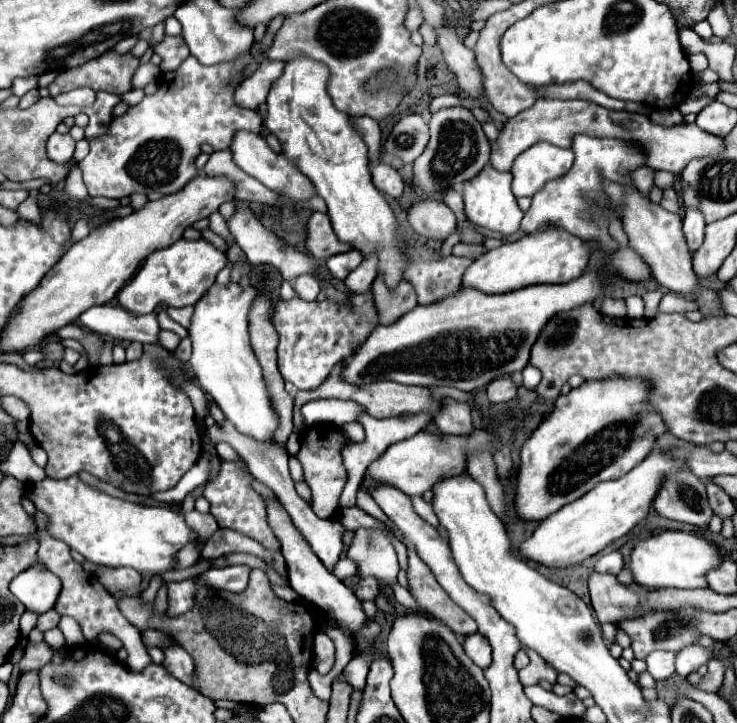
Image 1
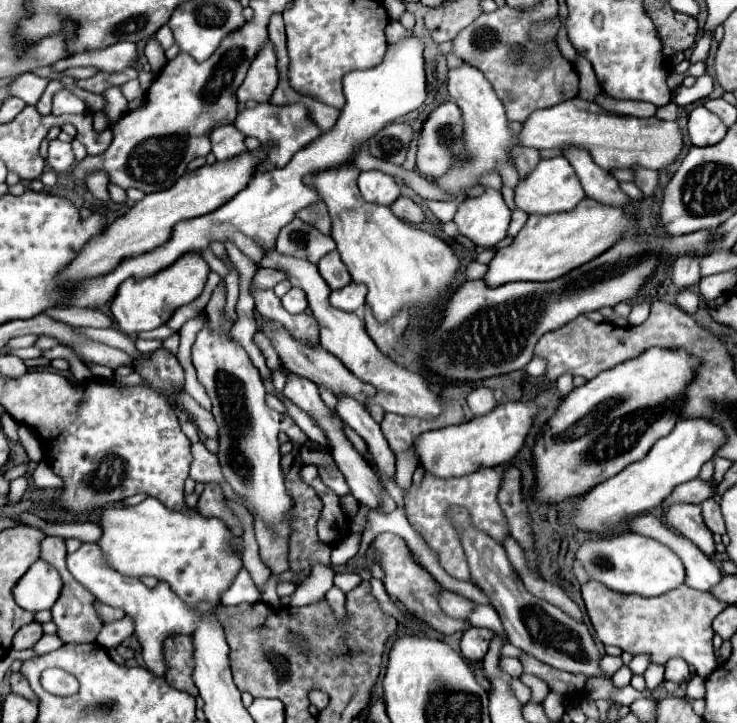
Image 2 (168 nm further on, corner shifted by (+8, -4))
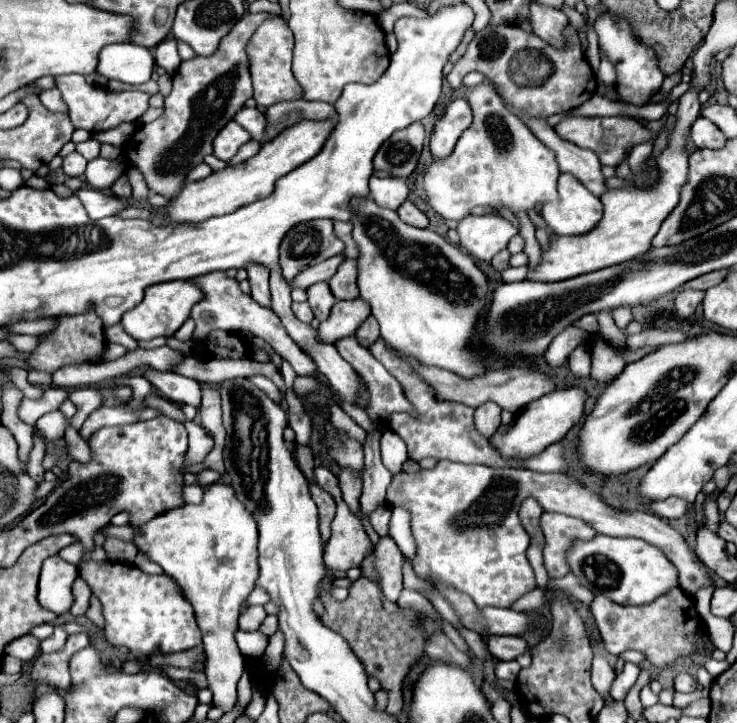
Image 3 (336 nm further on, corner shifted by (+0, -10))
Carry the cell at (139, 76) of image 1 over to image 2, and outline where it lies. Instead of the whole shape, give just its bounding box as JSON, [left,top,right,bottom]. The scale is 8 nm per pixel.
[104,86,128,124]

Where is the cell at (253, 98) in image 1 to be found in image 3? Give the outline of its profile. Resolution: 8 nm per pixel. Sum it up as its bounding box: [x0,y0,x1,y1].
[246,14,302,106]

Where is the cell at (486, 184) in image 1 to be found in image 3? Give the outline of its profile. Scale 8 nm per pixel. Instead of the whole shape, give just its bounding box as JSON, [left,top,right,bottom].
[458,214,518,262]

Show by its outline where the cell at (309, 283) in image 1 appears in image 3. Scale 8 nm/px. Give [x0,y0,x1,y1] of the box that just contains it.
[292,302,314,322]

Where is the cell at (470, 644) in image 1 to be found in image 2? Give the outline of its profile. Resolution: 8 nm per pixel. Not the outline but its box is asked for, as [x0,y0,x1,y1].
[460,628,492,662]

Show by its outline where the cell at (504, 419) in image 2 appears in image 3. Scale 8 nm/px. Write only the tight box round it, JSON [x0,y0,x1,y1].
[490,386,588,458]

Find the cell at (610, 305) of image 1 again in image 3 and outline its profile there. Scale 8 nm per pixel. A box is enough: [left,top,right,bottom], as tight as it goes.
[576,314,598,334]

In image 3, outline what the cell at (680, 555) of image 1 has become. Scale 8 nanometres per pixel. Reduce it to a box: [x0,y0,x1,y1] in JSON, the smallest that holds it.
[566,534,678,604]

